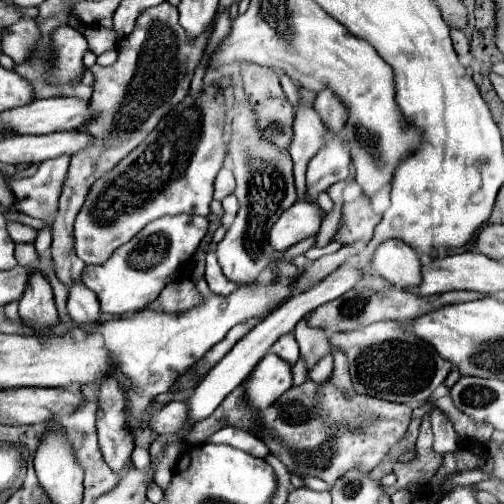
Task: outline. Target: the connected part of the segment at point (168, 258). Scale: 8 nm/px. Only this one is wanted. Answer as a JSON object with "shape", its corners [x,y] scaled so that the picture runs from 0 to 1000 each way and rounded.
{"shape":[[[323,429],[315,437],[304,437],[268,468],[268,476],[256,476],[244,484],[244,492],[232,492],[208,524],[196,528],[173,528],[165,536],[165,563],[181,571],[200,603],[200,619],[216,623],[264,623],[292,607],[296,599],[312,595],[315,579],[335,563],[363,548],[363,540],[379,528],[383,504],[395,492],[399,476],[407,472],[415,452],[411,433],[403,429]]]}

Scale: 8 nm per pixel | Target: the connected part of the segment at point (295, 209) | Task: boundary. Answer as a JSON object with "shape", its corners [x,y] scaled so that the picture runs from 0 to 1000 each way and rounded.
{"shape":[[[589,397],[542,444],[538,464],[534,464],[534,480],[546,496],[569,496],[573,488],[629,464],[633,448],[637,448],[633,409],[625,409],[617,401]]]}

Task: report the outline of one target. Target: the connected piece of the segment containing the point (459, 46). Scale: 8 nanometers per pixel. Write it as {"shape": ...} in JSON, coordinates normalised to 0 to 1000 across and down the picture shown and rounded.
{"shape":[[[895,56],[895,75],[899,75],[907,107],[931,107],[931,79],[911,56]]]}

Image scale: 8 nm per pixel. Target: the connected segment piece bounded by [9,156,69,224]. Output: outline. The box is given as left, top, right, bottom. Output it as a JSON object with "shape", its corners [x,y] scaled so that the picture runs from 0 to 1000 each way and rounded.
{"shape":[[[117,310],[109,317],[81,321],[73,345],[62,353],[18,357],[18,369],[34,393],[34,413],[46,417],[46,425],[54,429],[101,444],[101,437],[109,437],[117,381],[125,373],[133,333],[137,313]]]}

